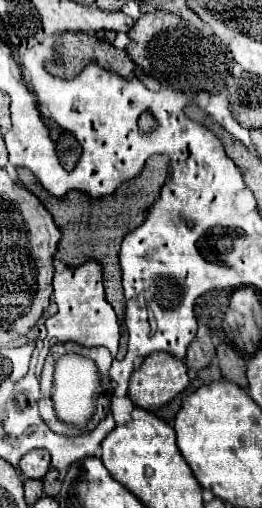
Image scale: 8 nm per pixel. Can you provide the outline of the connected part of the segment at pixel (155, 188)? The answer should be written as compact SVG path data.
M151 156L145 162L145 168L141 170L139 176L121 184L113 194L101 196L101 198L91 198L79 190L71 190L63 198L57 198L57 196L51 196L41 186L41 182L33 176L31 170L17 168L17 172L19 172L19 182L43 202L43 206L49 210L57 228L63 234L55 258L67 266L77 266L79 264L77 258L87 258L87 246L89 246L89 258L101 260L101 256L111 256L111 260L117 260L119 244L123 236L133 228L137 228L139 224L143 224L145 210L157 200L159 190L167 180L167 156Z

